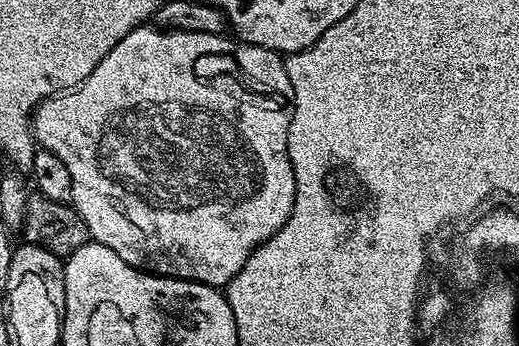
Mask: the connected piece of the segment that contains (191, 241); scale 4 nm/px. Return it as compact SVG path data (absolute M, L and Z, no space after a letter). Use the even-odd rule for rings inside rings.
M147 23L138 26L137 29L133 29L128 35L124 35L124 39L120 39L120 43L116 43L116 47L112 47L112 51L108 51L108 55L104 55L104 59L100 59L96 71L92 71L92 75L88 75L88 79L84 79L78 88L42 102L32 114L32 128L35 142L41 148L47 149L48 152L56 155L60 159L60 163L64 163L64 167L68 167L68 175L72 179L70 201L73 208L83 217L84 223L87 224L88 231L93 240L99 241L104 247L112 247L112 251L116 251L116 255L120 255L120 259L124 259L124 263L128 263L133 269L141 269L144 273L156 273L159 277L178 277L182 281L199 281L205 285L225 287L230 284L230 280L244 267L244 263L251 257L254 250L259 245L263 245L269 237L276 235L276 231L280 231L280 227L284 227L286 220L290 217L290 212L296 199L296 179L292 171L292 163L288 159L288 127L290 126L290 116L293 111L294 83L288 79L286 62L279 54L273 53L263 45L235 44L226 35L176 31L175 29L155 27L153 24Z

